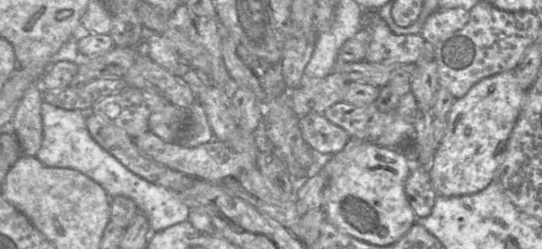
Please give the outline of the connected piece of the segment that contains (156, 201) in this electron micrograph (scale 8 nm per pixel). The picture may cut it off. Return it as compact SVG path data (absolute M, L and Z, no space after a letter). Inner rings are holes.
M42 101L41 112L43 138L36 157L42 164L48 167L71 168L83 173L101 185L111 199L116 196L132 199L139 212L148 219L152 232L187 221L190 208L181 201L178 192L148 182L136 175L92 138L86 125L87 112L65 110L45 101Z

